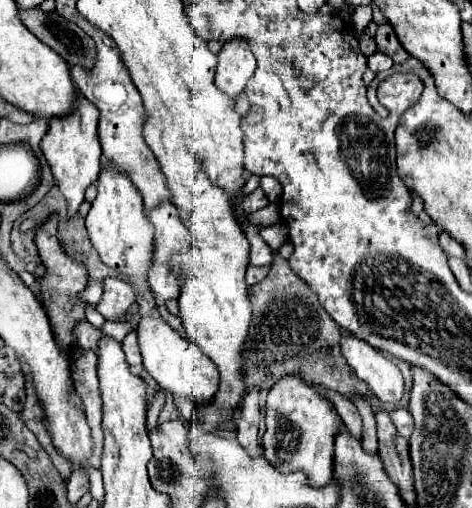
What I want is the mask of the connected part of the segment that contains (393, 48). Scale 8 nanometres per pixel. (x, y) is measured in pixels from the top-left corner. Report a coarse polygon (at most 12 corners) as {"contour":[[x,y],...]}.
{"contour":[[380,25],[374,41],[394,63],[410,55],[390,25]]}

